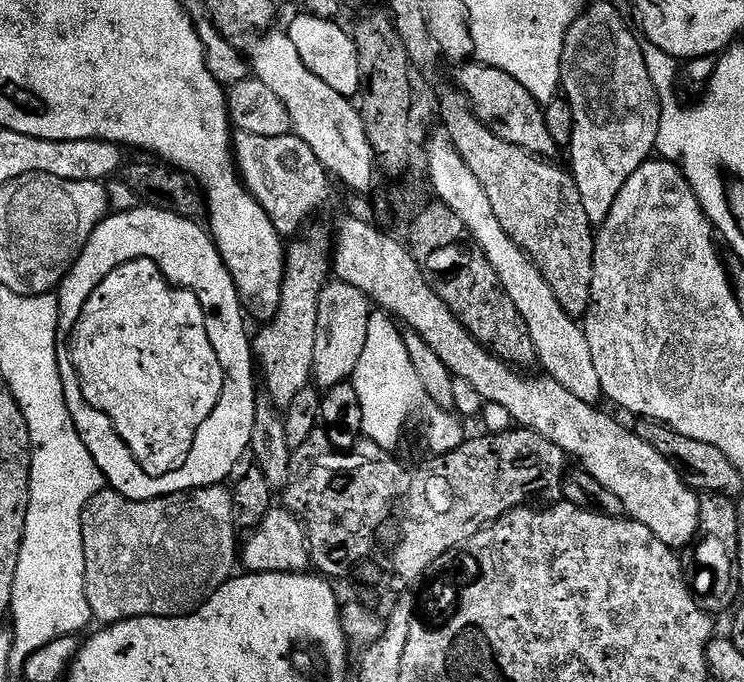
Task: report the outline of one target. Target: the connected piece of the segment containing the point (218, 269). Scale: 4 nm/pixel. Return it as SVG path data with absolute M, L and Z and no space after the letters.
M139 206L129 212L109 214L92 231L90 238L84 243L84 249L77 256L70 271L64 275L58 289L60 321L56 346L57 349L64 350L71 345L72 331L82 314L82 306L86 306L90 294L94 294L106 274L135 260L137 256L150 258L159 266L170 284L175 284L177 288L189 288L196 295L206 318L206 334L210 334L214 354L218 354L218 362L222 362L224 392L220 395L218 406L214 406L210 418L206 418L206 422L198 426L194 446L186 454L185 461L162 477L151 477L142 470L126 442L122 442L118 430L114 430L110 418L106 418L106 414L86 402L86 394L82 394L76 369L71 363L61 363L60 377L70 418L74 418L74 426L82 442L86 442L86 450L90 450L94 462L98 462L98 470L102 470L107 487L128 500L153 500L175 492L189 492L195 488L224 484L227 476L239 466L240 459L246 456L252 446L258 395L254 344L250 339L250 332L248 336L244 329L246 313L232 276L228 273L211 235L198 225L196 220L187 220L184 216L170 214L151 206Z

